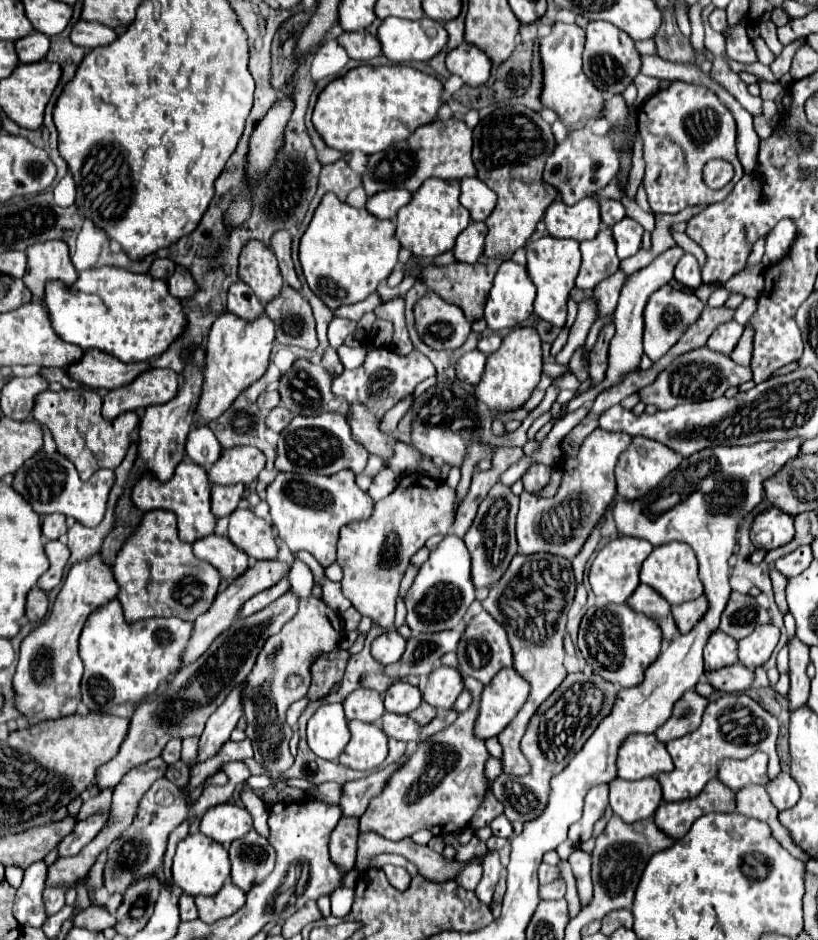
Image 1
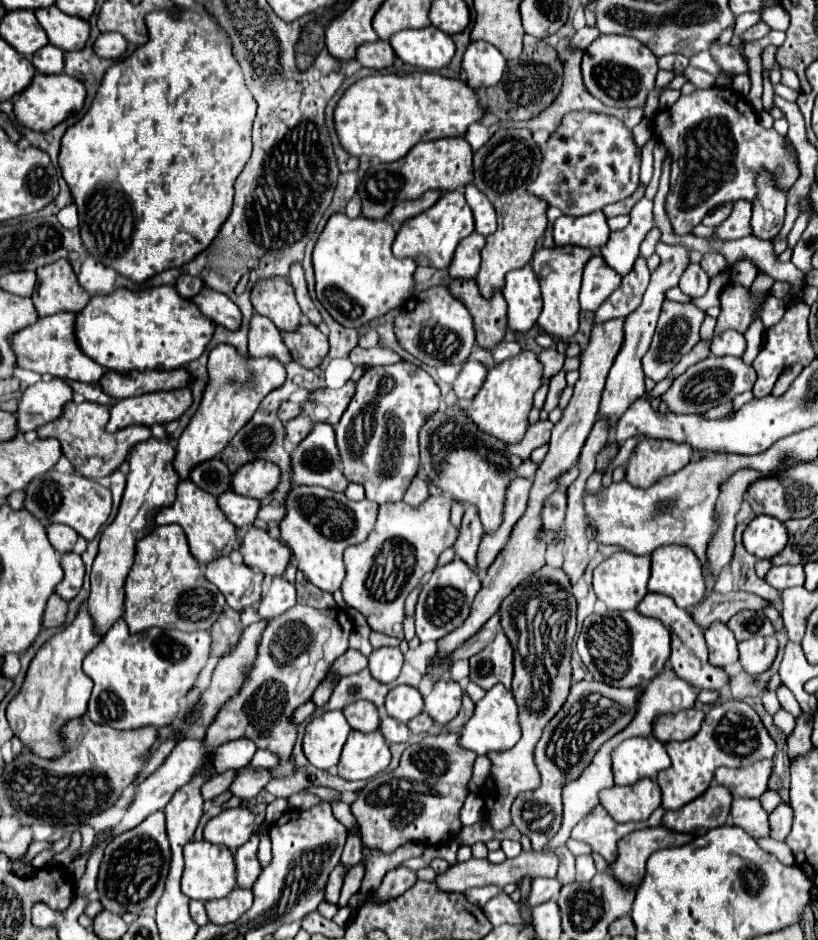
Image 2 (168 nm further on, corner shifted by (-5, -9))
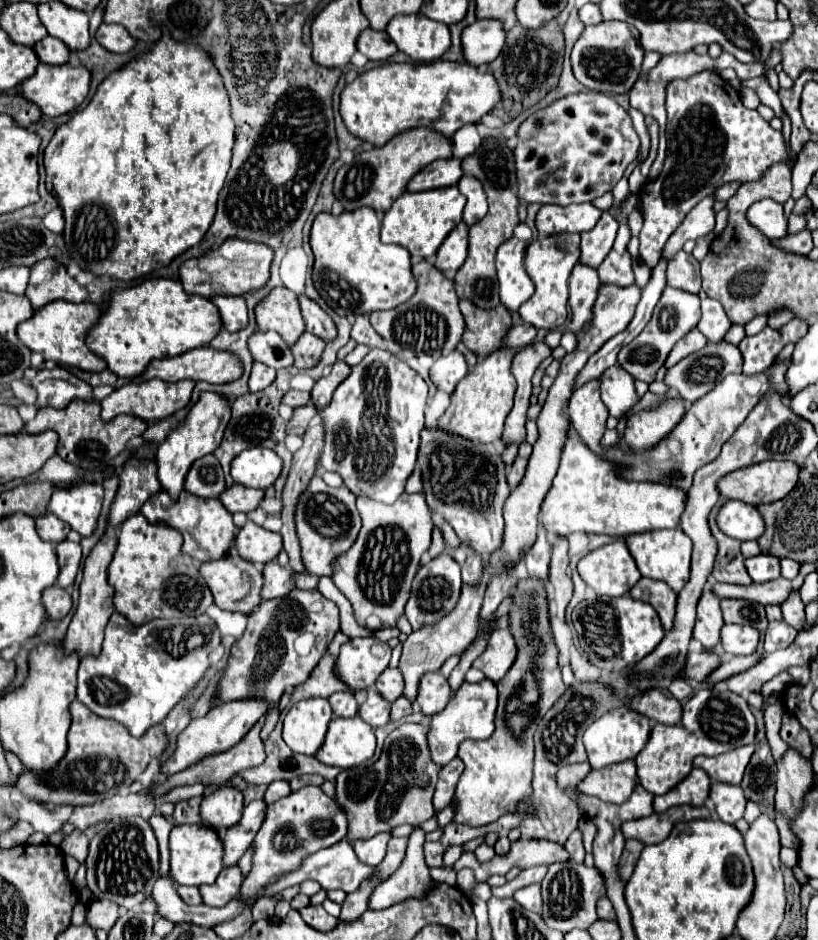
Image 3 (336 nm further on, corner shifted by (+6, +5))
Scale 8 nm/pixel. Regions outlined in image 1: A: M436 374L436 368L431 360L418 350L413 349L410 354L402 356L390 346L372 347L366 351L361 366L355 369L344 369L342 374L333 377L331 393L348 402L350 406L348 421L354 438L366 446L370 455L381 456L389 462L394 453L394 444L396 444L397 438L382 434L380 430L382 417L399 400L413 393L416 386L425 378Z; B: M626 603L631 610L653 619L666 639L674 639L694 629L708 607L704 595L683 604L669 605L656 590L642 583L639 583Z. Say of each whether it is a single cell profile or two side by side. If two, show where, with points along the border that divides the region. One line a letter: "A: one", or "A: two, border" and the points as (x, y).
A: one
B: two, border (671, 605), (669, 609), (678, 634)

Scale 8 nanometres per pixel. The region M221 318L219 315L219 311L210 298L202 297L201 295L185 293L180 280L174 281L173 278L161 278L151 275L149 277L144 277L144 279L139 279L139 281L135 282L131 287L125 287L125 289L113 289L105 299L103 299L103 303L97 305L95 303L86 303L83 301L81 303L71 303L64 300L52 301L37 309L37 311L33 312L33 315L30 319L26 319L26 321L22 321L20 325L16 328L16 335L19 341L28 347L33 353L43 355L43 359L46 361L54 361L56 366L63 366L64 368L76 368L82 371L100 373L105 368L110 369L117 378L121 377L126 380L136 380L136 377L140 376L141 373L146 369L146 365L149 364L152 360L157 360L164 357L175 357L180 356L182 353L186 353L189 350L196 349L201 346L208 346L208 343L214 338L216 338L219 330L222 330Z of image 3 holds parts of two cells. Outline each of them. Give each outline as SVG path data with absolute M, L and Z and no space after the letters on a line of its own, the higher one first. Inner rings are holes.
M151 275L131 287L113 289L103 303L101 314L88 330L88 349L107 363L117 378L136 380L152 360L180 356L208 343L222 330L219 311L210 298L185 293L180 280Z
M64 300L52 301L33 312L30 319L22 321L16 328L19 341L33 353L43 355L46 361L54 361L56 366L76 368L82 371L100 373L107 368L101 357L88 349L85 336L101 314L101 307L95 303L71 303Z

